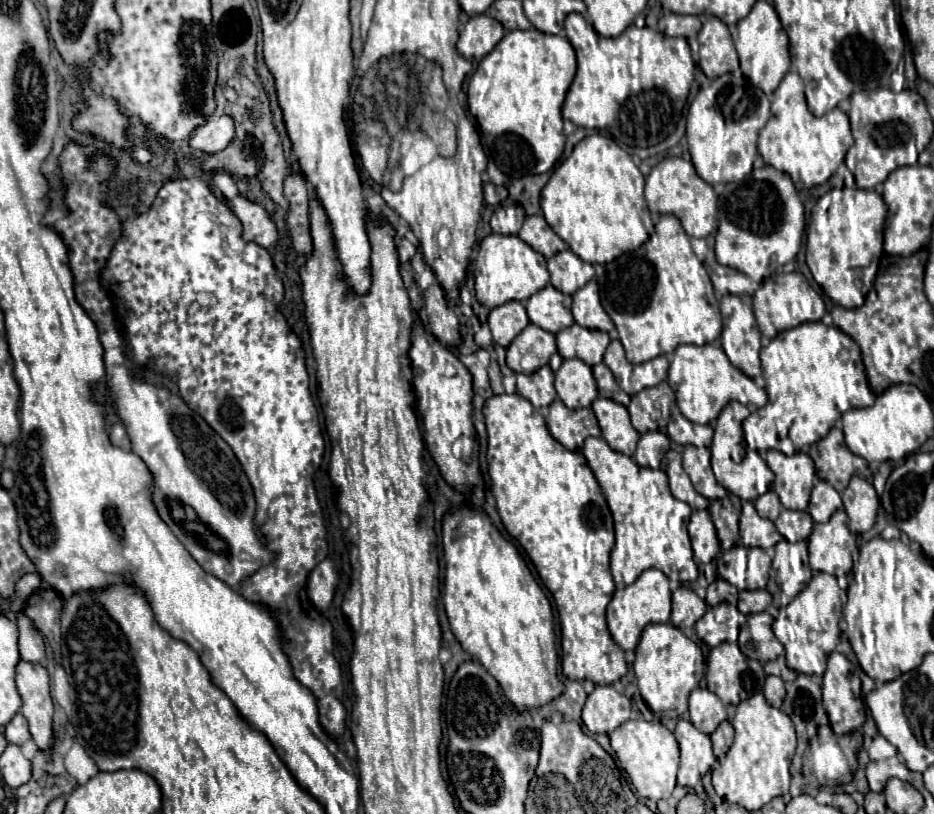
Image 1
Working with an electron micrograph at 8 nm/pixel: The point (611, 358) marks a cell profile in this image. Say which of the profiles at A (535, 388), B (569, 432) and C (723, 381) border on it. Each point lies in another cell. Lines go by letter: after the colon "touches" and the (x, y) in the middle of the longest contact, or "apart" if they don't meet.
A: apart
B: apart
C: touches (668, 368)

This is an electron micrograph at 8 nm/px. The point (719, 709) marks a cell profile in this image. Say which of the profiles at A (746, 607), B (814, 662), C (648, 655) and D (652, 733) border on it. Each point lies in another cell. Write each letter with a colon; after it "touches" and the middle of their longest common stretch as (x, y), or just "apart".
A: apart
B: apart
C: touches (688, 699)
D: apart

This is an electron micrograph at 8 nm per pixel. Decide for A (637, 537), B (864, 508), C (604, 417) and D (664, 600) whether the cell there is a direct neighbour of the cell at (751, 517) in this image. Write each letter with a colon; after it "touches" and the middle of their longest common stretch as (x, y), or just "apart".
A: apart
B: apart
C: apart
D: apart

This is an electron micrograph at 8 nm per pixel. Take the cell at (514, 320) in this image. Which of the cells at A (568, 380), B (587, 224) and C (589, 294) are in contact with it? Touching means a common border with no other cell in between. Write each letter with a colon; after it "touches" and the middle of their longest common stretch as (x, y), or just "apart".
A: apart
B: apart
C: apart

